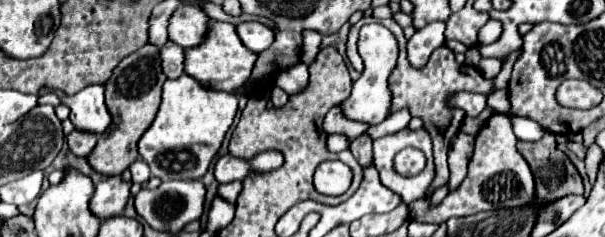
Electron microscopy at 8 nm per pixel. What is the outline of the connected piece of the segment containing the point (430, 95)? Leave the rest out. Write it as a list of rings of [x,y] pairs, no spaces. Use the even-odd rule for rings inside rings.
[[[364,16],[360,22],[356,22],[356,24],[350,28],[348,42],[346,42],[346,46],[348,46],[348,58],[350,58],[352,66],[354,66],[358,72],[363,72],[364,69],[363,60],[357,51],[358,30],[362,28],[362,24],[368,24],[368,22],[380,22],[380,24],[384,24],[384,26],[396,36],[396,40],[399,44],[399,56],[396,68],[394,68],[394,72],[392,72],[392,76],[390,76],[390,88],[392,88],[392,94],[394,94],[394,106],[392,106],[392,110],[404,108],[404,102],[406,102],[406,106],[410,108],[412,116],[420,116],[420,118],[424,120],[424,128],[426,128],[430,134],[432,134],[432,132],[440,132],[440,124],[446,124],[446,130],[444,130],[442,136],[432,136],[432,142],[434,142],[434,162],[436,162],[436,178],[434,178],[434,182],[432,182],[432,190],[434,190],[434,188],[438,188],[440,184],[446,184],[446,182],[448,182],[450,172],[448,172],[448,164],[446,164],[446,154],[448,154],[448,148],[450,148],[452,138],[458,134],[460,124],[462,124],[462,120],[464,120],[464,110],[460,110],[460,108],[454,110],[452,106],[448,106],[448,98],[450,98],[452,94],[456,94],[456,92],[480,92],[480,94],[488,95],[492,90],[496,90],[496,88],[506,89],[509,84],[513,65],[522,50],[511,53],[510,56],[506,58],[502,70],[494,80],[484,78],[474,66],[472,66],[472,70],[470,70],[470,66],[458,64],[456,58],[452,56],[452,50],[448,50],[448,48],[438,48],[438,50],[434,50],[432,56],[430,56],[430,60],[428,60],[428,64],[426,64],[424,68],[412,68],[412,64],[410,64],[408,58],[406,58],[406,38],[404,38],[404,34],[402,34],[402,28],[400,28],[394,20],[376,20],[374,16]]]

